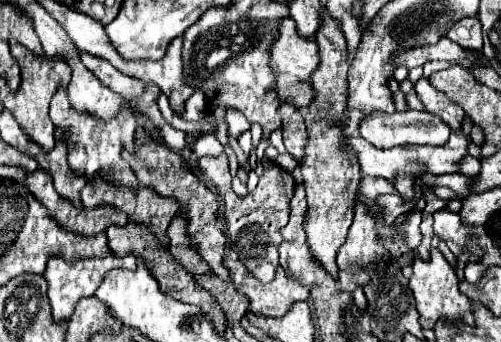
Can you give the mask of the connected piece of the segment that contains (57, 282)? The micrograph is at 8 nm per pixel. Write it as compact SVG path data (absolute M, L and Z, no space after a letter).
M109 255L109 257L105 257L105 259L83 259L83 261L79 261L79 263L63 263L61 259L49 259L43 277L45 277L47 283L49 283L47 297L49 297L49 301L51 301L51 309L53 309L53 319L55 319L55 323L69 321L69 315L73 315L75 305L77 305L81 299L93 295L93 293L97 291L97 287L101 285L101 279L105 279L105 275L107 275L113 267L125 267L125 269L133 271L133 267L137 267L137 259L135 259L135 257L117 259L117 257L113 257L113 255Z

